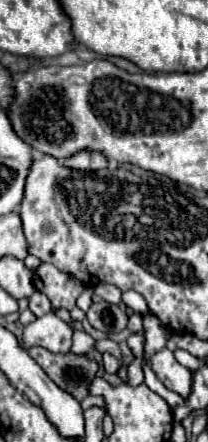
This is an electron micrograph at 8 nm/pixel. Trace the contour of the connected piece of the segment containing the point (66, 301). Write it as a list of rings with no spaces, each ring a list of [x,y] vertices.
[[[43,263],[35,271],[35,283],[37,283],[37,289],[49,297],[49,301],[53,303],[53,309],[65,307],[69,311],[75,307],[77,297],[85,289],[85,285],[79,279],[75,279],[73,275],[61,273],[51,263]]]

